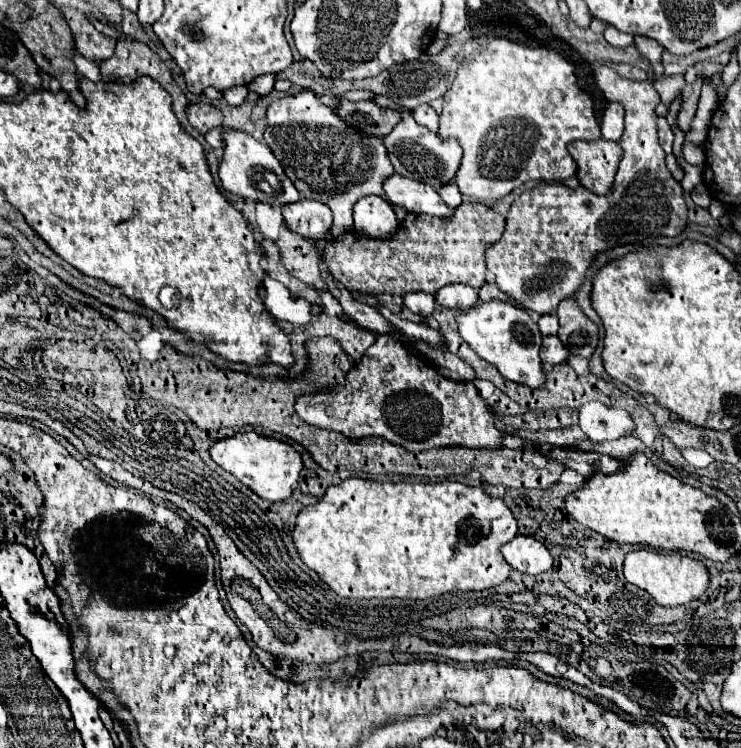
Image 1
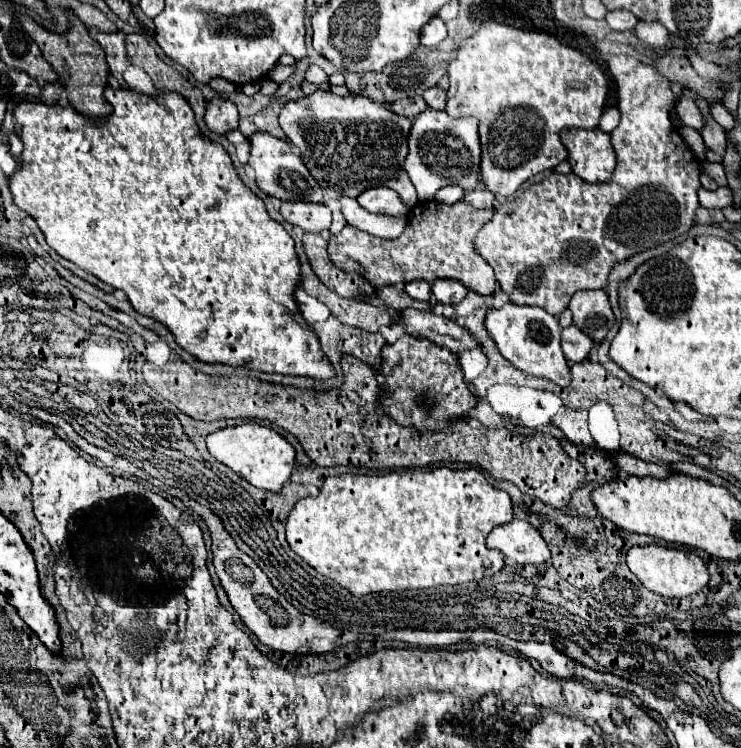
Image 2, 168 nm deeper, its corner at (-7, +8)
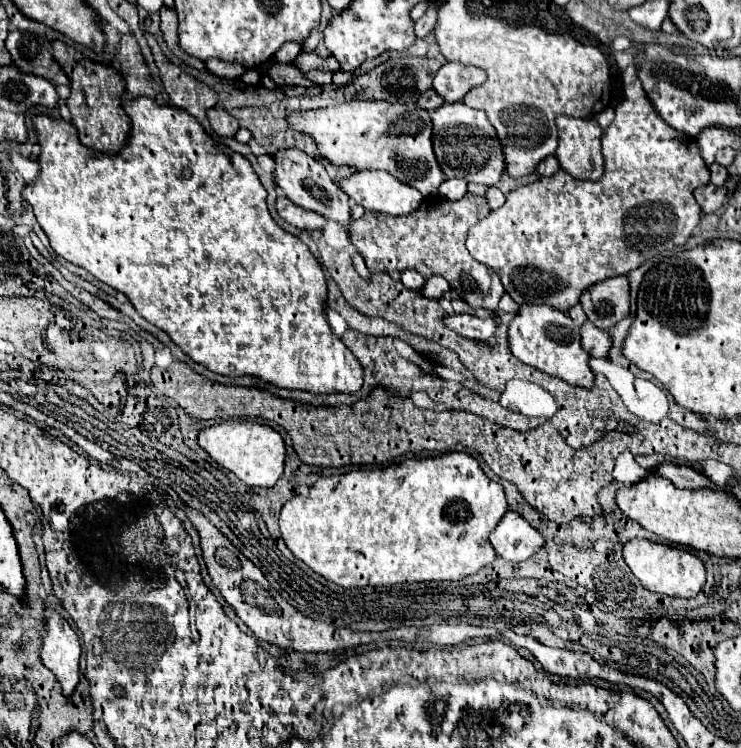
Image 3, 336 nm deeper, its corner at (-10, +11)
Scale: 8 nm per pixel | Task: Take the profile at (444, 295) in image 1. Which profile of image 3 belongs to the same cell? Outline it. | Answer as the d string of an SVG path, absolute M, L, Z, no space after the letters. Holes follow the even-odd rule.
M431 276L431 278L425 280L423 296L439 300L439 298L443 298L449 290L451 290L451 286L449 286L449 282L447 282L443 276Z

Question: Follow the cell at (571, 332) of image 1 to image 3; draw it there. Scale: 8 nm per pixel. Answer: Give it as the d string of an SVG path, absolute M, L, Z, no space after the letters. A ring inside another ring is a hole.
M627 276L601 280L581 294L581 306L597 328L609 330L629 314L629 282Z

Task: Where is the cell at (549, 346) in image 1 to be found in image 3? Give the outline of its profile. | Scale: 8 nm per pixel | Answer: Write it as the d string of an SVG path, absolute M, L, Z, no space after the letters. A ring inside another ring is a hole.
M587 320L581 326L581 346L591 358L605 358L611 348L611 336Z

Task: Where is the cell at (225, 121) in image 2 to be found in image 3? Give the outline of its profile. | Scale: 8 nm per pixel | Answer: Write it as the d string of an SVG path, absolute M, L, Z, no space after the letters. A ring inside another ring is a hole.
M211 108L207 112L207 118L211 122L211 128L219 134L219 136L225 136L225 138L233 138L235 132L239 130L239 122L235 116L231 116L227 110L223 108Z

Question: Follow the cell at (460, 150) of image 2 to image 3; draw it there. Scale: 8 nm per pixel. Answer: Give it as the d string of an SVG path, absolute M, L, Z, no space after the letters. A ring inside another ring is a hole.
M461 102L443 104L431 114L431 122L433 152L445 178L463 178L485 186L499 182L503 174L503 154L499 150L499 140L495 140L495 128L491 128L483 110L467 108Z

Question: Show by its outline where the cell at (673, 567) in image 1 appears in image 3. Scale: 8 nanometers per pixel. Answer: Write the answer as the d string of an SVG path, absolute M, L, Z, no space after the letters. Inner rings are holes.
M633 538L623 548L623 558L631 572L639 578L639 582L657 594L679 596L679 598L693 598L705 584L705 566L699 556L689 550L675 548L669 544L657 544L643 538Z

